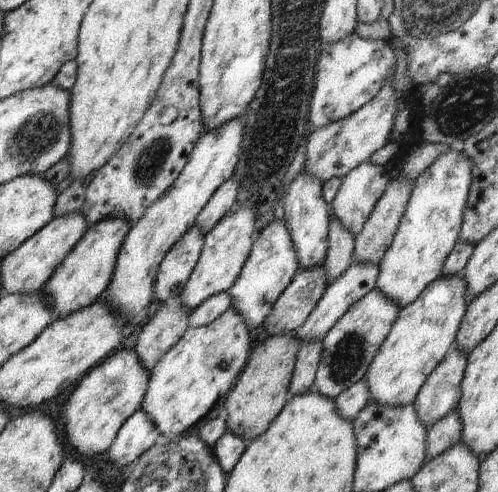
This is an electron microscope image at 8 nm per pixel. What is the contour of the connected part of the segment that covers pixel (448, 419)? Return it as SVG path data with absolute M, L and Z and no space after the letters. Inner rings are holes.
M449 412L427 430L426 460L437 457L451 446L460 442L462 425L459 412Z

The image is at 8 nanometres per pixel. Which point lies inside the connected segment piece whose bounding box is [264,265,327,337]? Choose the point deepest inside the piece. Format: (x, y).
(289, 312)

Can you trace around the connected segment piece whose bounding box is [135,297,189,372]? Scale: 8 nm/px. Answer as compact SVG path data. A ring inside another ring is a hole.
M174 297L162 302L156 314L142 326L135 353L148 372L180 340L189 326L188 317L187 308Z

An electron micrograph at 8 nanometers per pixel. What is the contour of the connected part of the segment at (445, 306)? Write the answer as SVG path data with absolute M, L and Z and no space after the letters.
M459 274L451 277L441 275L434 282L431 282L411 305L400 310L396 322L392 325L386 340L380 346L378 354L370 363L363 379L368 387L370 403L374 402L378 405L391 407L413 404L428 375L436 370L436 367L446 358L446 355L454 346L459 324L467 309L465 290L465 280Z

